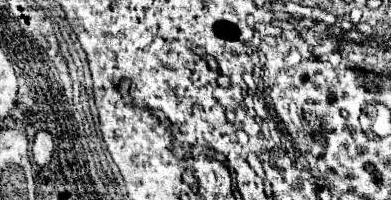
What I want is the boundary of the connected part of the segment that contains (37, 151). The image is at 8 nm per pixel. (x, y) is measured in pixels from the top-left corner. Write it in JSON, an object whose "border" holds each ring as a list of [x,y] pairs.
{"border":[[[38,131],[36,133],[36,139],[34,139],[34,145],[32,145],[32,159],[34,163],[42,169],[50,163],[52,159],[55,144],[50,133],[48,131]]]}

